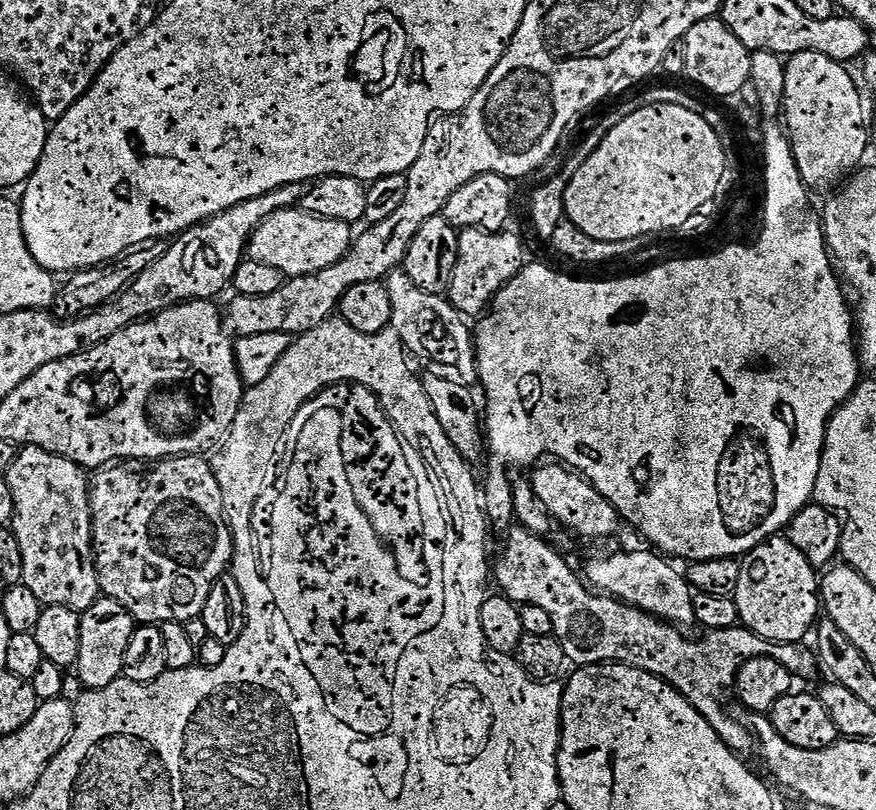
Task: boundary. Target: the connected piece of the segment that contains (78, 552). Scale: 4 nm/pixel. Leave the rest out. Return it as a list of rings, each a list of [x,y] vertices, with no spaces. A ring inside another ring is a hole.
[[[24,446],[17,452],[20,453],[17,454],[16,461],[6,469],[6,475],[16,502],[14,531],[18,546],[22,546],[24,566],[96,566],[97,555],[92,542],[90,480],[85,469],[41,448]]]

